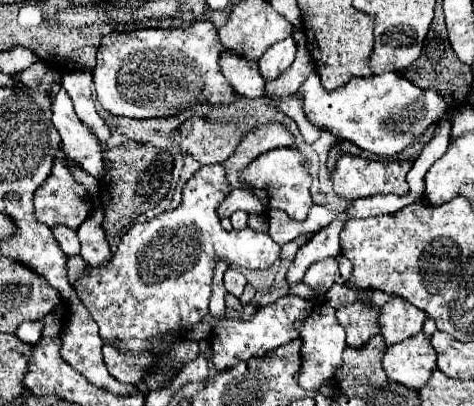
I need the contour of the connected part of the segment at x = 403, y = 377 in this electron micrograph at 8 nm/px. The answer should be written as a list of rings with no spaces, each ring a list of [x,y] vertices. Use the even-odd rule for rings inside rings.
[[[419,332],[403,342],[391,344],[383,358],[387,376],[407,388],[419,390],[427,384],[431,372],[437,368],[437,356],[425,332]]]

